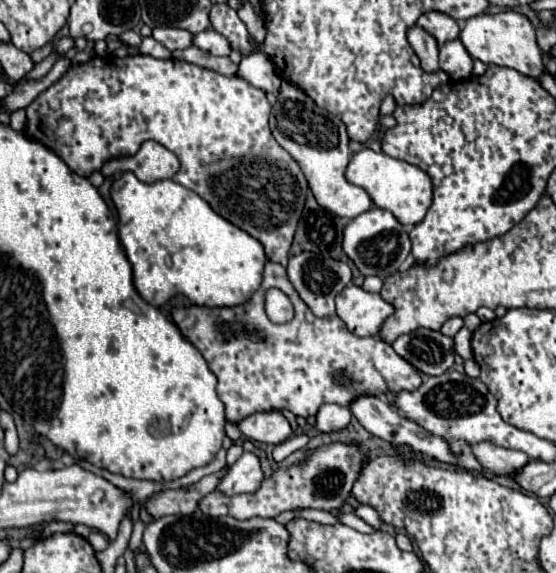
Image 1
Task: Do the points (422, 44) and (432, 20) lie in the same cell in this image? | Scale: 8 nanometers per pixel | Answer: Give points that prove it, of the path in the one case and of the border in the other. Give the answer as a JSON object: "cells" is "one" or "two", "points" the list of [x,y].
{"cells":"two","points":[[416,23],[417,25],[425,29],[427,33],[433,35],[433,37],[437,39],[438,44],[440,46]]}

